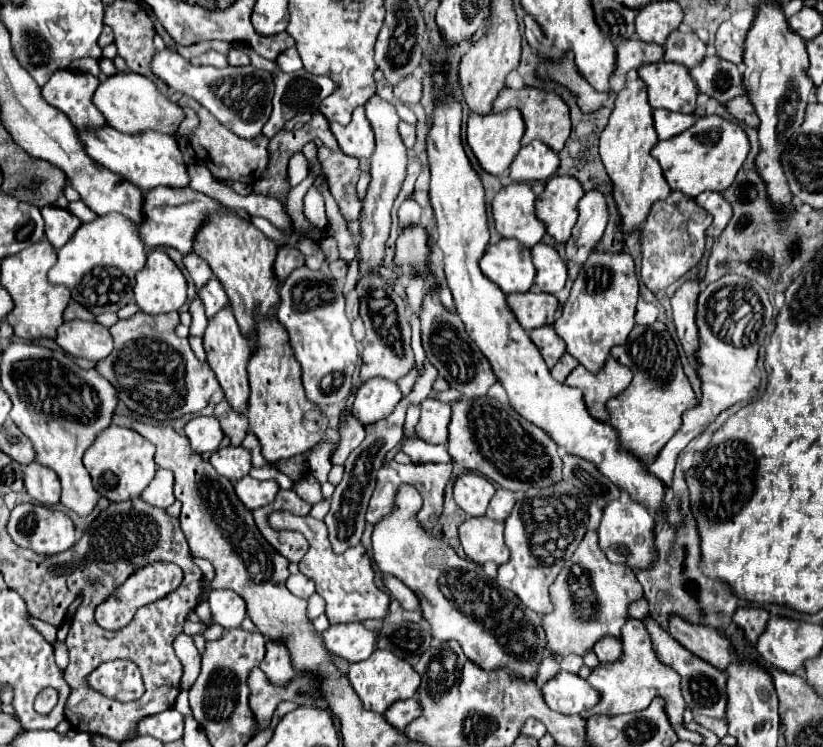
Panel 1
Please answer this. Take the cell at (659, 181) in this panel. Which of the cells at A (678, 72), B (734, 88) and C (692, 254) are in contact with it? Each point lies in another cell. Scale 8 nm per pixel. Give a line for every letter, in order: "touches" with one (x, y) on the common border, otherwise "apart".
A: touches (645, 93)
B: apart
C: touches (650, 210)

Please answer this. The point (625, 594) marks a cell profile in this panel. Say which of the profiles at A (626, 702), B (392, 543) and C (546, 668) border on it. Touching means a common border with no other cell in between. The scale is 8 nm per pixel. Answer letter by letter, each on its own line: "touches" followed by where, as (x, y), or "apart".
A: touches (622, 628)
B: touches (544, 633)
C: touches (553, 655)

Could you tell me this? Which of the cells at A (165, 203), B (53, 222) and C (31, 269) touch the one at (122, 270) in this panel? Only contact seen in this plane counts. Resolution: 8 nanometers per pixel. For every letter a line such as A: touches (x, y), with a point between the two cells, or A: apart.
A: touches (140, 237)
B: touches (70, 238)
C: touches (55, 283)

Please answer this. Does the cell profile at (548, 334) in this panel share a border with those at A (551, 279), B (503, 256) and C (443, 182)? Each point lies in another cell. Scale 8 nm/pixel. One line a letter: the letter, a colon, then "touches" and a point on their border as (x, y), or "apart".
A: apart
B: apart
C: touches (538, 351)

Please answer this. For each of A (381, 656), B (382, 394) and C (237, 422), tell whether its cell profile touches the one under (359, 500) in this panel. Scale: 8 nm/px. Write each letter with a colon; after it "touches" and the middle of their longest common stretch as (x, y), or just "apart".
A: apart
B: touches (386, 416)
C: apart

